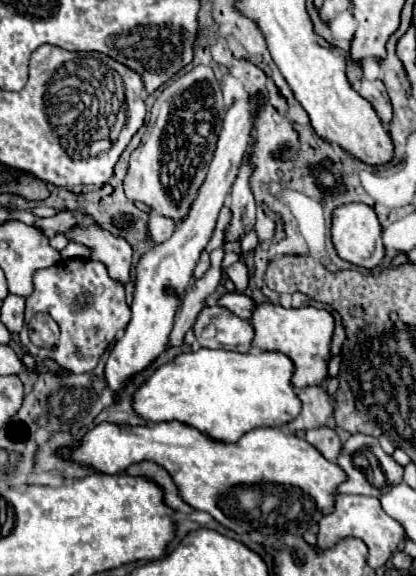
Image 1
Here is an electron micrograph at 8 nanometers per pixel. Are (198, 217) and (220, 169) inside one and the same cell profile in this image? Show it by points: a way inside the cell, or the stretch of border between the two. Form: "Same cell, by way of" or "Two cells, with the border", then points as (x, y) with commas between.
Same cell, by way of (215, 194)

